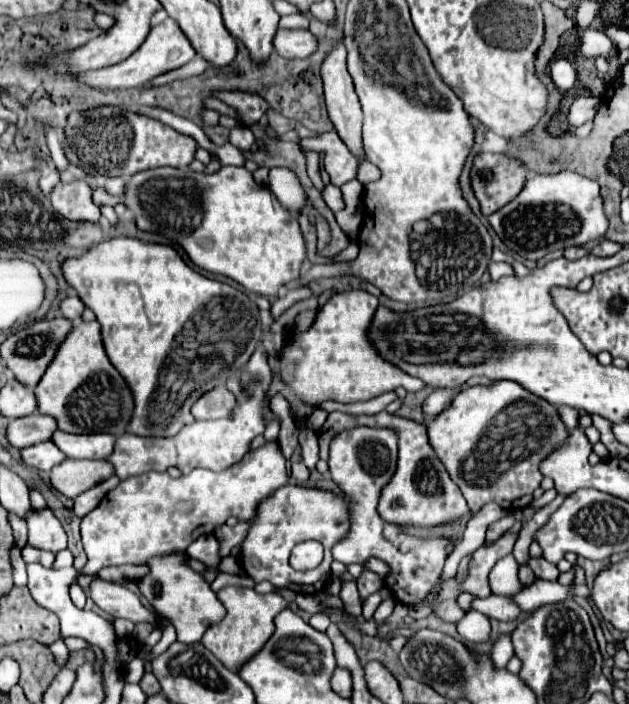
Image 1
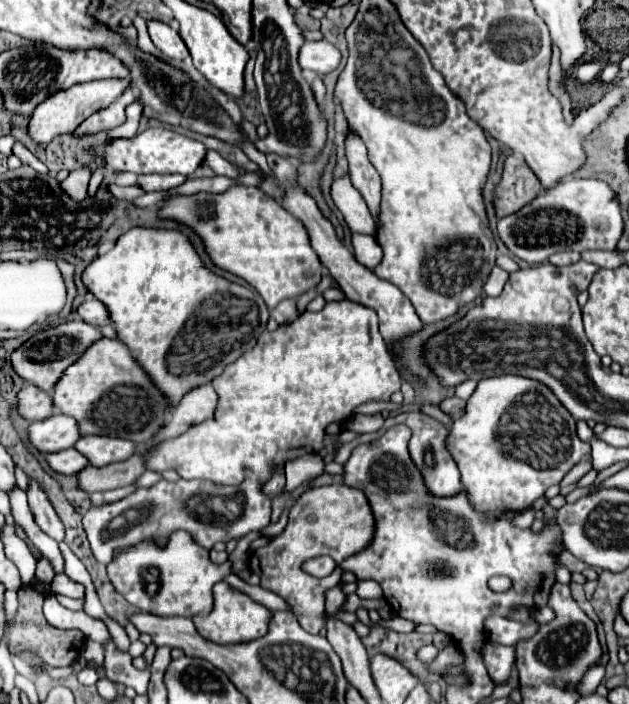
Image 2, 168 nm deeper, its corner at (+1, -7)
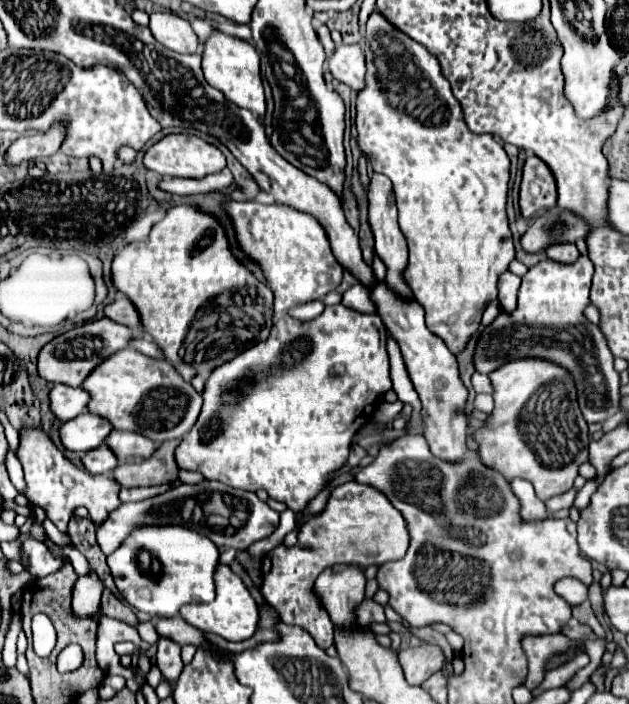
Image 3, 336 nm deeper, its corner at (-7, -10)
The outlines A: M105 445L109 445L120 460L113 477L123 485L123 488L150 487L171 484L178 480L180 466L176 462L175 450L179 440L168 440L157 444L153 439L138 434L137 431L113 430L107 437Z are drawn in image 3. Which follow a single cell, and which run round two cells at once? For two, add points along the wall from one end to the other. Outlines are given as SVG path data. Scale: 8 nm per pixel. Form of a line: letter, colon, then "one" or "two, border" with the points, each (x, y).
A: two, border (157, 444), (155, 451), (140, 462), (128, 461), (120, 463)

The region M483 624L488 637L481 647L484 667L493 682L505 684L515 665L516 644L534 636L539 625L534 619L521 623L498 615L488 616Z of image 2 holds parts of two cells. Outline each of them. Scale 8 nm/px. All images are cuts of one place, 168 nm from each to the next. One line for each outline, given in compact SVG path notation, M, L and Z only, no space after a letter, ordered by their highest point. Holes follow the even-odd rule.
M490 615L485 618L484 629L487 637L498 644L515 647L520 640L534 636L538 623L533 619L527 623L512 622L507 617Z
M488 638L481 647L481 654L492 681L505 684L515 665L515 647L498 644Z

